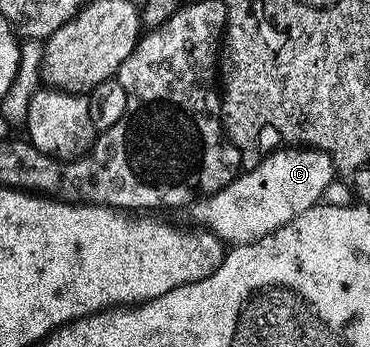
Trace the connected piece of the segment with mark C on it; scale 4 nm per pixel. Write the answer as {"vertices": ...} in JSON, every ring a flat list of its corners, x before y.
{"vertices":[[279,147,273,153,266,154,259,165,239,172,232,183,228,183,220,191,209,194,197,202,198,217,203,226,214,233,219,241,231,246,244,245,247,241,255,241,281,225,287,225,294,217,319,204,326,193,326,188,336,181,336,170,328,154,317,147]]}

